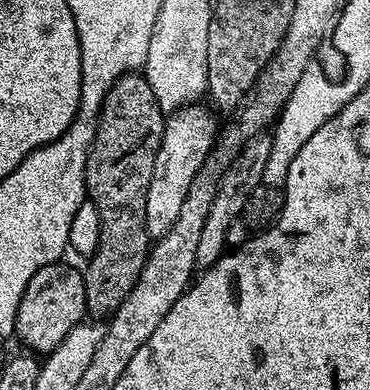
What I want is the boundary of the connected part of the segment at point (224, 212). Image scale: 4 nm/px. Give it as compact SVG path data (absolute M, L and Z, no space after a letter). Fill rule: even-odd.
M264 133L256 139L251 139L239 150L238 157L227 166L227 170L220 175L213 205L209 205L209 213L205 217L205 225L201 229L201 238L197 244L196 268L206 269L213 266L228 250L227 230L229 225L233 225L233 221L241 218L249 193L253 193L253 189L257 189L264 182L263 174L269 171L269 164L272 162L271 138L270 134Z

